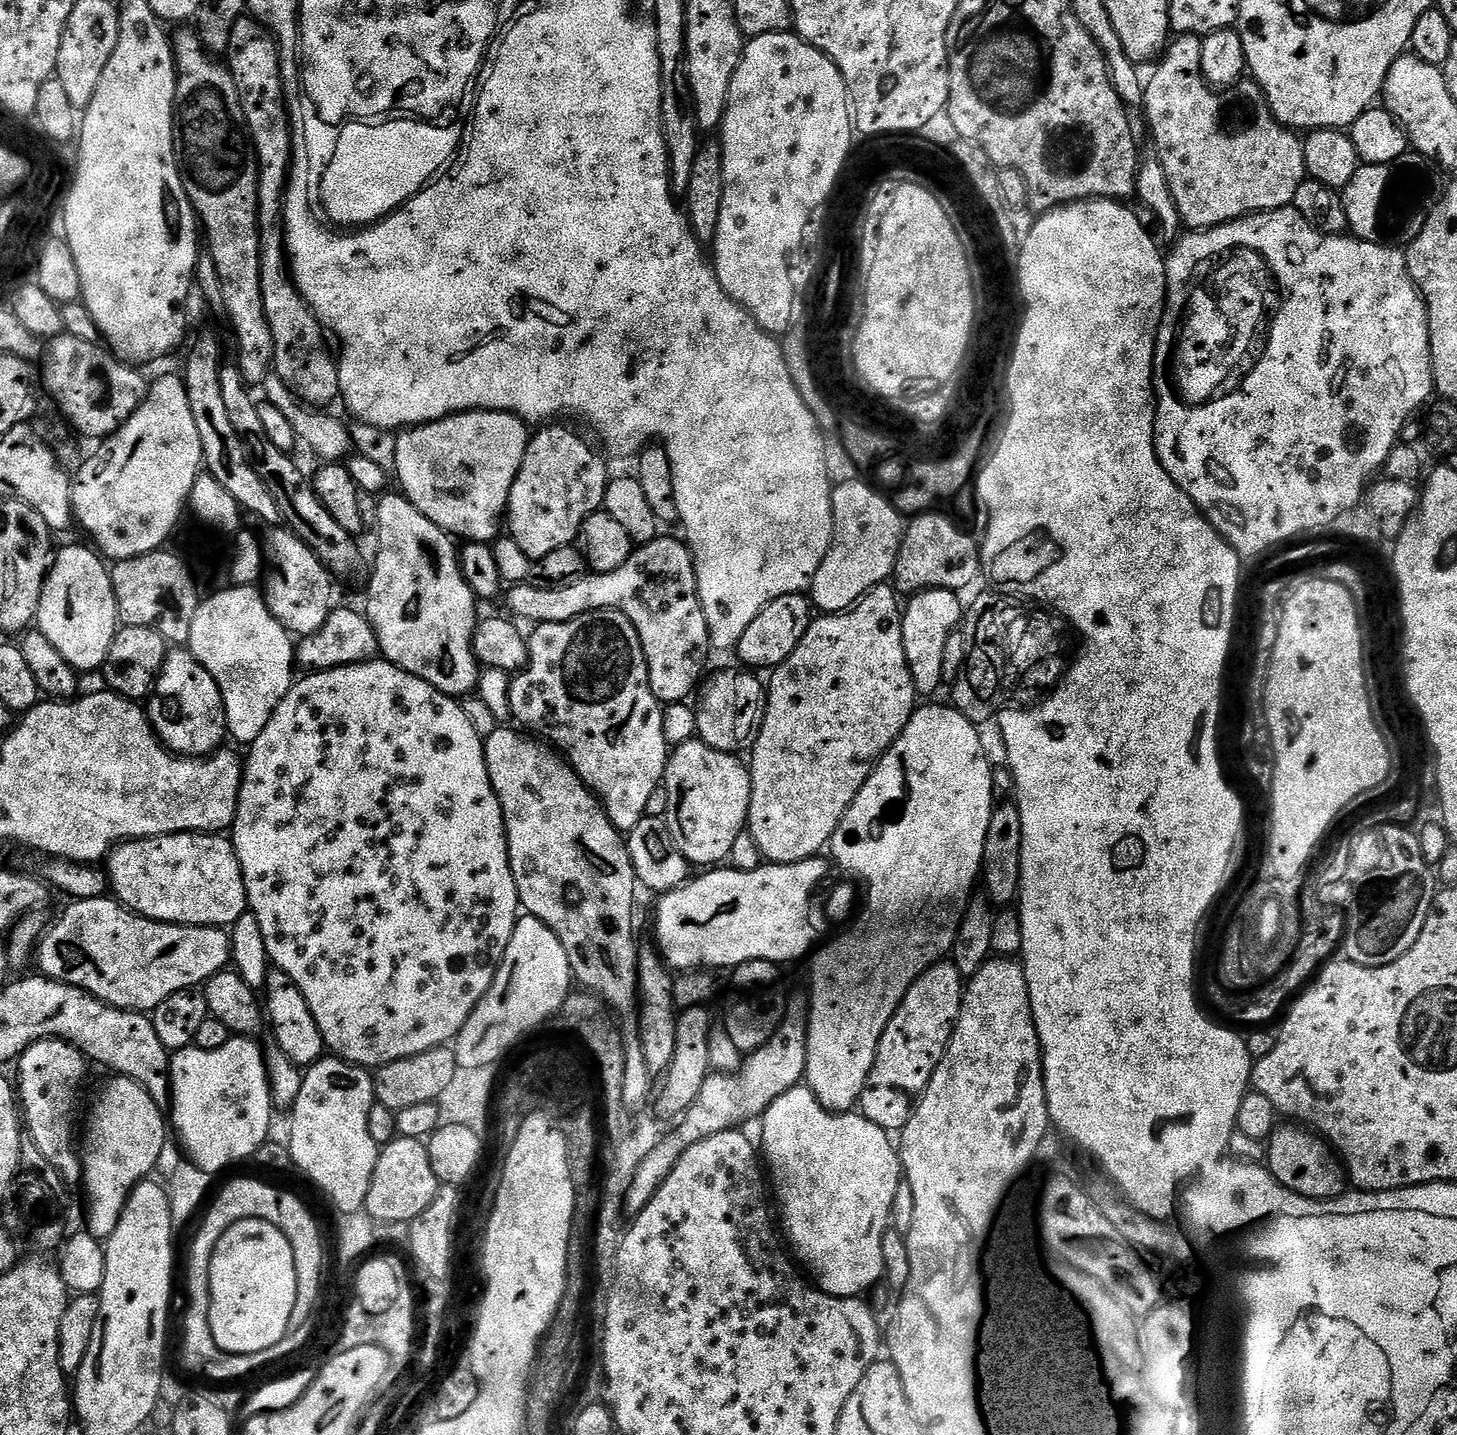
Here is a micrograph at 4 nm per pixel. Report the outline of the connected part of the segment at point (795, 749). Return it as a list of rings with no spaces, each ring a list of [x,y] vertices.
[[[885,582],[878,585],[877,588],[869,590],[858,603],[853,604],[846,612],[817,615],[813,619],[812,625],[806,630],[802,642],[798,642],[794,654],[790,654],[790,658],[786,658],[786,662],[779,664],[771,673],[772,681],[768,680],[766,684],[763,720],[750,747],[752,793],[750,794],[746,825],[747,835],[749,837],[752,835],[752,840],[756,843],[757,850],[764,855],[765,861],[774,864],[793,864],[802,862],[811,856],[820,856],[823,848],[825,851],[829,847],[834,830],[838,830],[838,822],[842,822],[850,802],[854,802],[858,790],[862,790],[862,786],[868,781],[868,776],[872,773],[876,761],[895,742],[898,734],[902,734],[906,722],[910,722],[913,712],[916,711],[918,693],[912,681],[910,666],[906,662],[906,652],[902,646],[902,622],[900,621],[902,600],[899,598],[901,599],[897,589],[891,583]]]

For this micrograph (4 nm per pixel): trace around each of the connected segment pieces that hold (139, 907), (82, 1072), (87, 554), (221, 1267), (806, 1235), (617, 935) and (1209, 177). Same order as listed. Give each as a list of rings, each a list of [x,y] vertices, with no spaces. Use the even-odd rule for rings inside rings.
[[[175,832],[169,836],[152,836],[149,840],[125,840],[109,851],[107,864],[106,875],[110,881],[111,895],[138,916],[163,924],[193,924],[195,928],[227,929],[249,911],[242,866],[231,839],[220,834]]]
[[[39,1040],[20,1055],[15,1068],[14,1080],[18,1085],[18,1104],[22,1109],[22,1124],[26,1135],[34,1142],[34,1146],[38,1146],[42,1158],[46,1158],[46,1162],[54,1166],[65,1185],[79,1185],[82,1180],[82,1156],[77,1145],[76,1148],[72,1145],[72,1135],[76,1132],[76,1103],[80,1100],[80,1087],[88,1076],[88,1068],[90,1069],[88,1057],[65,1040]]]
[[[72,544],[55,553],[48,577],[44,579],[42,598],[34,621],[38,631],[50,638],[50,646],[54,646],[54,650],[58,650],[58,654],[62,654],[62,658],[66,658],[66,662],[70,662],[70,666],[80,674],[95,673],[104,664],[118,631],[118,613],[109,565],[91,547],[88,548]]]
[[[243,1220],[234,1226],[230,1226],[230,1230],[226,1230],[222,1234],[222,1242],[218,1242],[218,1246],[212,1255],[212,1265],[210,1266],[210,1330],[214,1334],[214,1345],[217,1349],[221,1348],[227,1355],[232,1358],[249,1356],[250,1354],[258,1354],[259,1352],[268,1352],[283,1342],[284,1337],[290,1332],[290,1314],[294,1314],[294,1302],[296,1301],[296,1267],[294,1266],[294,1250],[290,1250],[290,1242],[286,1242],[286,1234],[282,1234],[282,1230],[278,1230],[274,1226],[270,1226],[270,1222],[265,1220]]]
[[[797,1086],[795,1088],[791,1088],[790,1090],[786,1090],[786,1094],[782,1094],[778,1098],[774,1098],[774,1102],[765,1110],[762,1119],[759,1121],[760,1124],[760,1140],[758,1139],[759,1147],[762,1149],[762,1160],[763,1163],[766,1165],[766,1172],[767,1175],[770,1177],[770,1188],[771,1191],[774,1193],[774,1204],[780,1207],[780,1216],[778,1212],[778,1220],[784,1223],[784,1232],[783,1235],[786,1237],[788,1235],[788,1240],[792,1243],[791,1251],[794,1253],[796,1251],[795,1259],[799,1261],[801,1265],[802,1263],[808,1267],[807,1275],[811,1277],[814,1281],[815,1287],[819,1288],[821,1292],[828,1293],[829,1296],[854,1296],[859,1297],[861,1294],[860,1292],[864,1292],[867,1288],[872,1288],[875,1286],[876,1283],[881,1283],[884,1280],[884,1254],[886,1251],[886,1237],[890,1231],[890,1225],[892,1223],[892,1207],[894,1206],[894,1194],[898,1194],[898,1186],[902,1183],[902,1169],[900,1167],[900,1153],[898,1151],[897,1145],[894,1143],[893,1137],[889,1135],[889,1133],[885,1132],[883,1128],[879,1128],[877,1124],[874,1122],[870,1122],[863,1116],[863,1114],[857,1114],[855,1111],[851,1112],[831,1112],[830,1110],[826,1110],[822,1106],[822,1102],[818,1102],[818,1098],[814,1093],[807,1088],[806,1086]]]
[[[497,726],[484,740],[484,753],[490,782],[504,815],[510,870],[514,874],[514,886],[518,886],[521,909],[546,922],[546,926],[558,934],[562,950],[566,950],[566,958],[570,958],[575,983],[583,991],[595,996],[613,1013],[635,1017],[638,1012],[638,943],[632,933],[632,903],[636,900],[638,881],[625,837],[612,825],[600,801],[563,756],[547,743],[521,734],[515,727],[504,727],[508,726]]]
[[[1180,34],[1165,47],[1156,73],[1149,80],[1147,77],[1144,84],[1142,109],[1152,127],[1152,140],[1156,143],[1154,155],[1162,162],[1162,170],[1166,170],[1166,182],[1170,182],[1170,194],[1174,194],[1180,223],[1188,230],[1216,228],[1249,214],[1289,207],[1294,194],[1298,194],[1298,186],[1306,179],[1301,137],[1276,121],[1255,80],[1245,78],[1227,90],[1217,90],[1206,83],[1200,69],[1200,42],[1199,36]]]

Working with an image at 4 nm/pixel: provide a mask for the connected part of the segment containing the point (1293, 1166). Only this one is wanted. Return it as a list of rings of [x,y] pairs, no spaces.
[[[1277,1127],[1266,1141],[1268,1173],[1283,1188],[1289,1188],[1310,1200],[1335,1200],[1337,1196],[1343,1196],[1346,1191],[1346,1176],[1333,1149],[1319,1135],[1303,1127],[1288,1127],[1292,1128]]]

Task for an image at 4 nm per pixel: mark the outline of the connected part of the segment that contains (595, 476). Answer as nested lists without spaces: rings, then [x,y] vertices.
[[[560,424],[541,427],[544,429],[529,439],[508,499],[507,535],[518,542],[530,561],[546,558],[553,550],[573,547],[586,518],[603,509],[608,489],[610,473],[603,458],[574,429]]]

